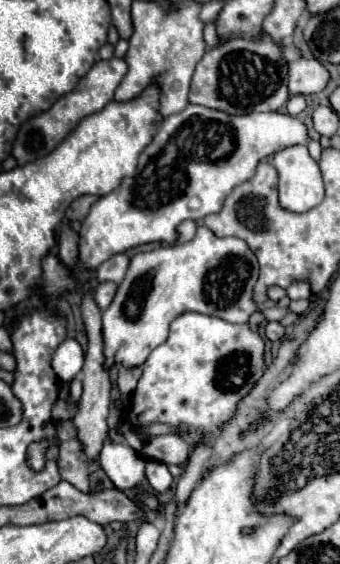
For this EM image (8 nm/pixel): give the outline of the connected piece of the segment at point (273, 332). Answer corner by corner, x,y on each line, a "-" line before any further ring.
268,322
268,326
266,326
266,336
268,336
270,340
278,342
278,340
284,338
284,334
286,334
286,328
284,328
280,322

